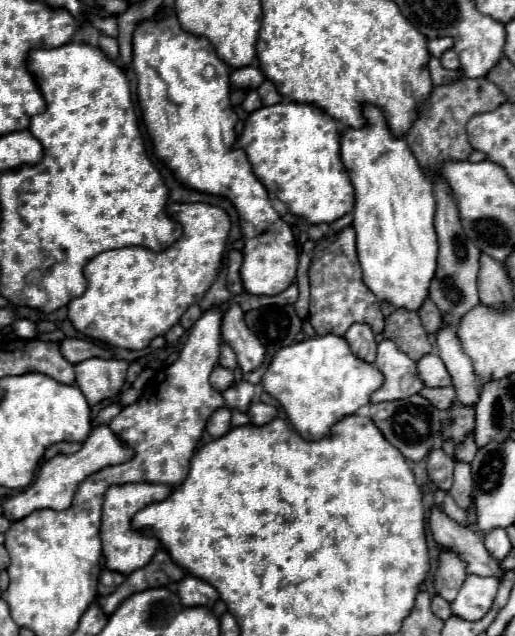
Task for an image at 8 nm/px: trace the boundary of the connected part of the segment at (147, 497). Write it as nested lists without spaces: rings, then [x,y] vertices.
[[[123,483],[123,485],[111,485],[105,493],[103,503],[103,521],[101,521],[101,541],[103,541],[103,555],[107,559],[107,567],[111,571],[119,571],[123,575],[133,573],[135,569],[145,567],[149,559],[159,549],[157,537],[147,537],[139,531],[133,531],[131,517],[145,505],[167,499],[173,489],[169,485],[161,483]]]

